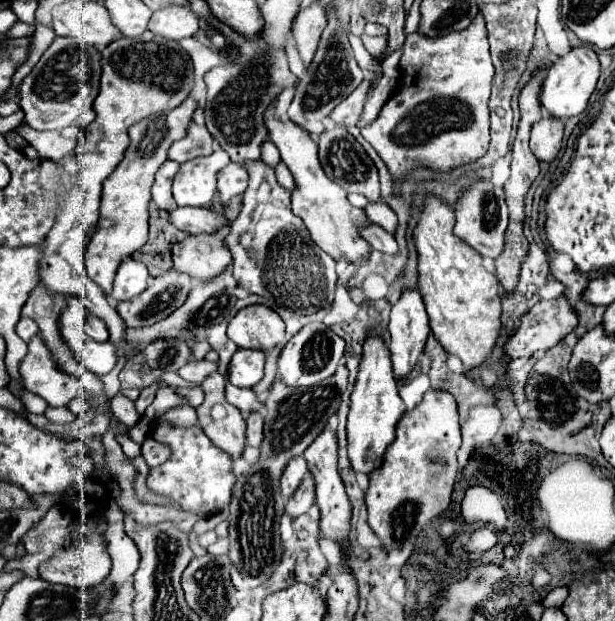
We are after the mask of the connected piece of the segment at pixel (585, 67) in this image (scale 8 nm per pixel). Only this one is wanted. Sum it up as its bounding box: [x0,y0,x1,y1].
[541,47,599,119]

